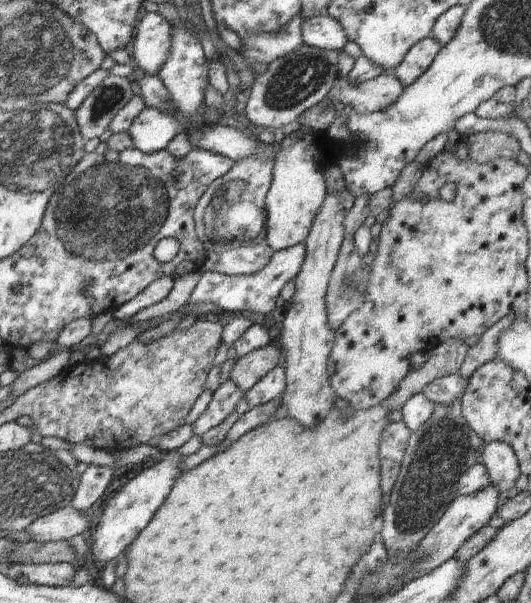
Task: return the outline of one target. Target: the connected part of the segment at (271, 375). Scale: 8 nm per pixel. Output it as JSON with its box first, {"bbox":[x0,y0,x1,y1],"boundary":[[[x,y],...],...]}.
{"bbox":[244,366,286,408],"boundary":[[[278,366],[249,388],[244,398],[250,408],[262,406],[271,400],[280,399],[286,390],[286,385],[285,368]]]}

